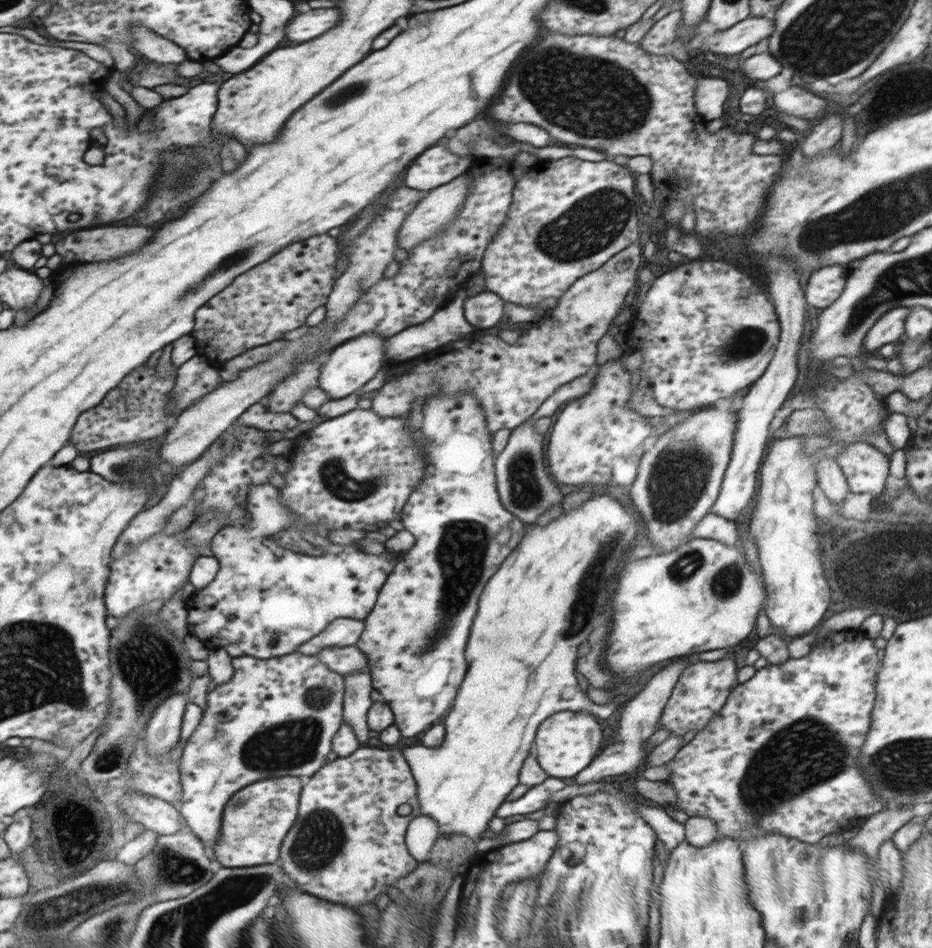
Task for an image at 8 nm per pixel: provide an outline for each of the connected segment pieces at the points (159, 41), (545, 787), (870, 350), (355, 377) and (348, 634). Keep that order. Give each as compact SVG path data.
M138 26L136 28L136 42L133 42L133 48L141 52L150 61L160 62L160 64L180 64L186 60L186 52L172 44L170 40L160 38L158 34L150 32L148 28Z
M548 777L542 784L531 787L528 791L513 802L504 802L498 811L496 817L505 819L514 815L526 815L542 808L548 807L550 796L558 790L562 790L566 786L568 780L556 780L556 778Z
M898 307L885 312L868 330L866 337L864 337L864 341L862 342L862 348L866 350L864 356L877 355L882 346L899 341L905 332L904 323L906 323L908 313L909 307Z
M362 334L362 336L352 338L332 349L328 362L320 369L318 388L326 392L332 399L342 399L362 389L376 376L384 364L386 340L387 338L380 334Z
M337 618L333 620L320 634L297 648L300 654L316 655L323 648L345 647L356 645L363 633L363 620L353 618Z

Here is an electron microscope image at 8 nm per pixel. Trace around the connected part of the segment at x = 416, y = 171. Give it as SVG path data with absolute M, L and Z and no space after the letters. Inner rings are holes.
M431 146L407 167L406 180L402 180L402 185L428 192L468 172L474 165L474 159L458 158L446 146Z

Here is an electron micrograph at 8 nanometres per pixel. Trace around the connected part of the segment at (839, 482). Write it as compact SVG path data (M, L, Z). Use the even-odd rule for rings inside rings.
M824 458L819 460L816 466L816 476L820 488L828 500L837 508L846 500L849 486L846 477L840 470L836 460Z

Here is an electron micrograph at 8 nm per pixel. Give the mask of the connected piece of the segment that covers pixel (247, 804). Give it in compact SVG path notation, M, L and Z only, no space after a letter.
M293 776L249 784L248 790L236 794L236 798L232 798L232 806L228 806L228 818L224 818L224 826L220 826L220 830L224 828L224 846L220 846L220 850L205 848L207 856L214 860L216 867L272 865L278 860L278 850L286 832L298 816L298 798L302 789L300 777Z

